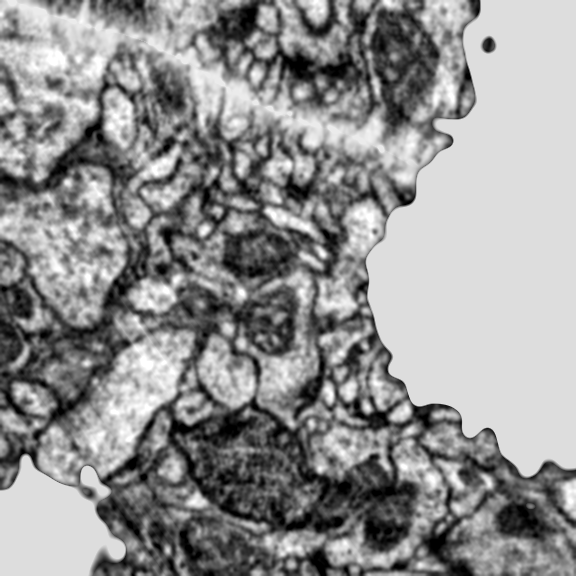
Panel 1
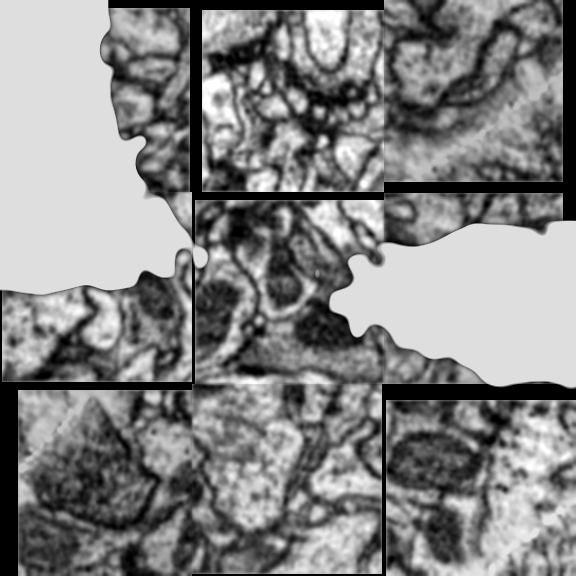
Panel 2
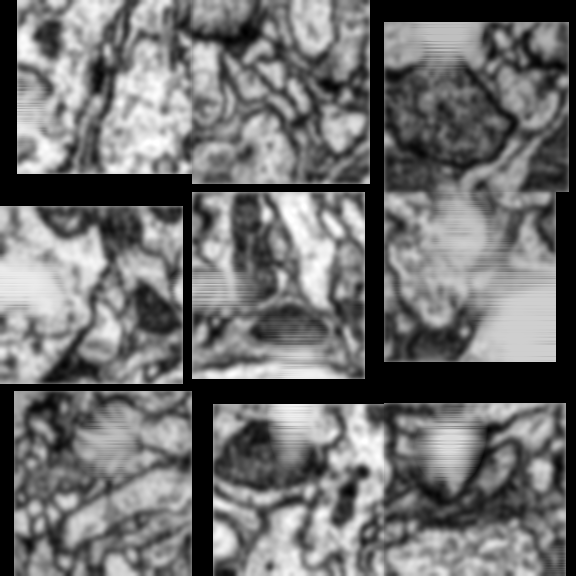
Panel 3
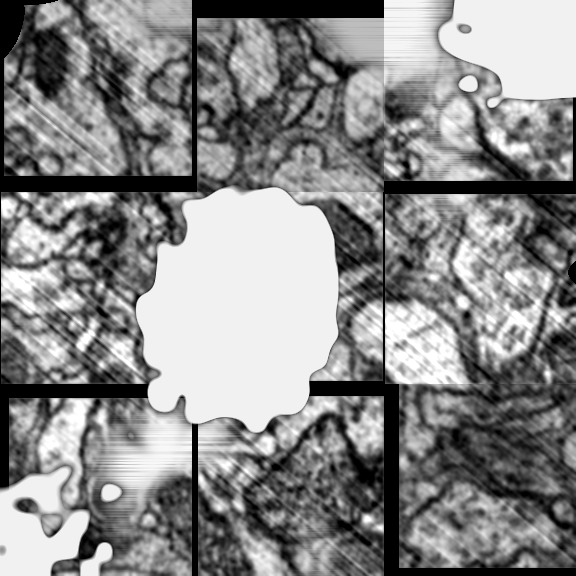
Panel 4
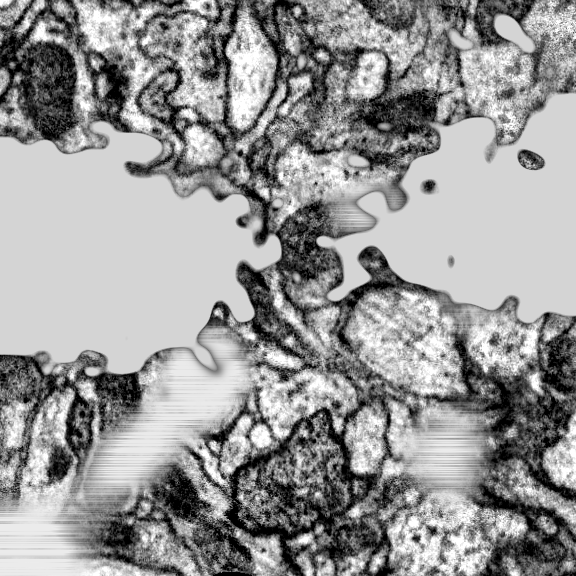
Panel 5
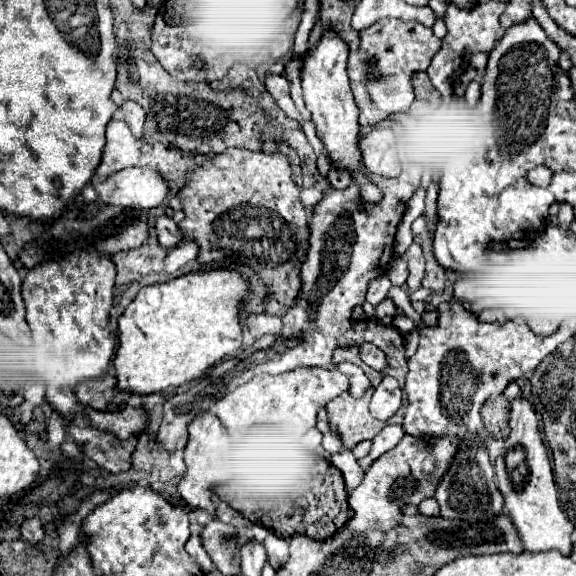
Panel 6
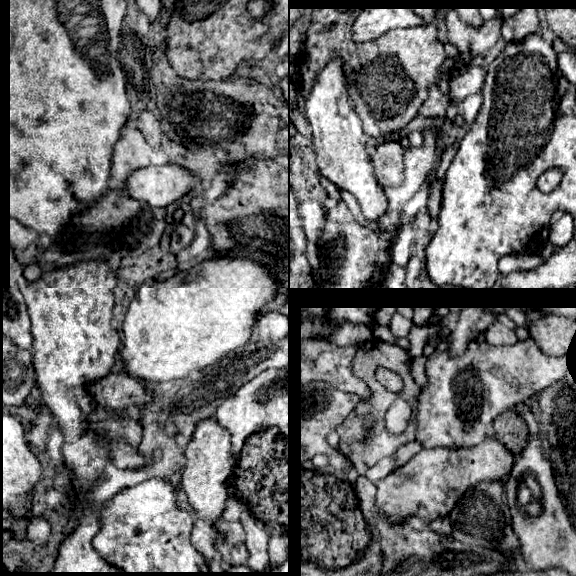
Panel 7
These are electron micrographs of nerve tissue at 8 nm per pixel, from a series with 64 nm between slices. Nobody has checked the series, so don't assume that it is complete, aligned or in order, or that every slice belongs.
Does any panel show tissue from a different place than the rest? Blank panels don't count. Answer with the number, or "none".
none

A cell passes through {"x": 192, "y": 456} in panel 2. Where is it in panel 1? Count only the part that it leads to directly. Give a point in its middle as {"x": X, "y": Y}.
{"x": 11, "y": 272}

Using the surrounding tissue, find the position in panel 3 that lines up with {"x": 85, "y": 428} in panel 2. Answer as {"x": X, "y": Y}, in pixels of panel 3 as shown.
{"x": 438, "y": 70}

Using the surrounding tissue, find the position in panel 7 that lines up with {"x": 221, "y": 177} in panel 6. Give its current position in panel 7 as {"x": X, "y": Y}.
{"x": 231, "y": 177}

